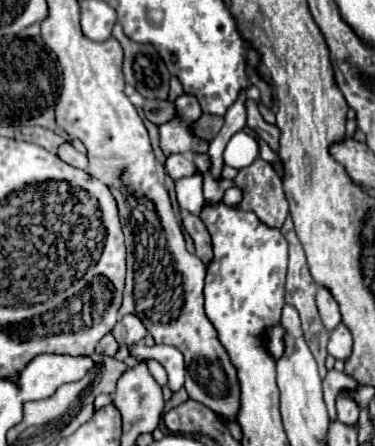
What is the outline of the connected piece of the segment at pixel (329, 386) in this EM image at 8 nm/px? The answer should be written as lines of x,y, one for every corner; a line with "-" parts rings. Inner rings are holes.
335,369
327,373
327,377
323,379
323,398
330,420
337,420
335,404
338,393
347,387
351,390
355,390
358,386
357,381
351,379
349,375
345,375
345,373
339,373
339,371
335,371

